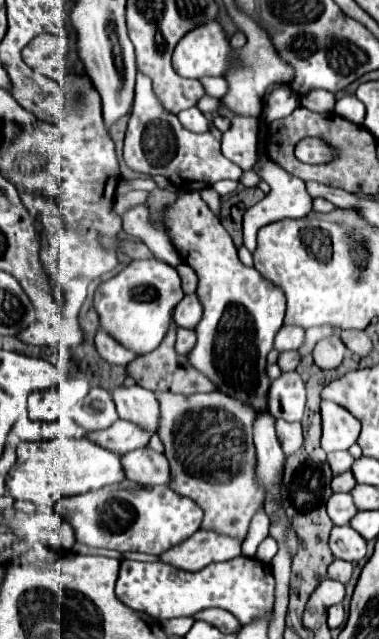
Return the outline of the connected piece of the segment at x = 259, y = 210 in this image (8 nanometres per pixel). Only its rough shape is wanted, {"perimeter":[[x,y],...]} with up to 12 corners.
{"perimeter":[[263,155],[269,195],[243,215],[243,245],[253,253],[257,231],[313,211],[305,183]]}

